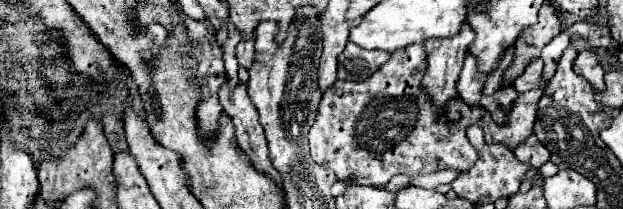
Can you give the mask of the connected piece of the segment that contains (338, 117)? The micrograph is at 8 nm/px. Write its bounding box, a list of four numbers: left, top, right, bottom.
[309,21,591,186]

